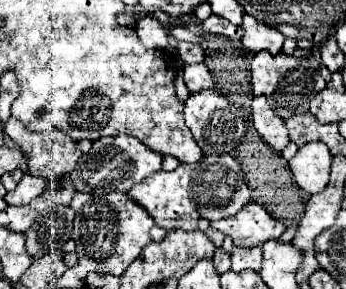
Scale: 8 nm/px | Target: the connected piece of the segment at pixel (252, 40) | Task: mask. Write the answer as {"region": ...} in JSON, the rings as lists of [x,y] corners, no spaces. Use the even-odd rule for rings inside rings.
{"region":[[[244,16],[244,22],[242,22],[242,28],[244,28],[244,36],[242,36],[242,44],[252,52],[270,52],[270,54],[280,54],[282,50],[282,44],[284,44],[284,34],[258,22],[256,18],[252,16]]]}

